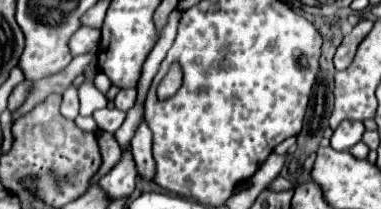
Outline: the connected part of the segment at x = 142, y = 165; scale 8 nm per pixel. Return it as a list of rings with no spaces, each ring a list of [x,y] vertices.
[[[143,120],[139,126],[137,126],[137,132],[131,140],[131,152],[133,152],[133,160],[137,164],[137,172],[151,180],[153,176],[153,156],[151,156],[151,146],[153,146],[153,134],[147,126],[147,122]]]

